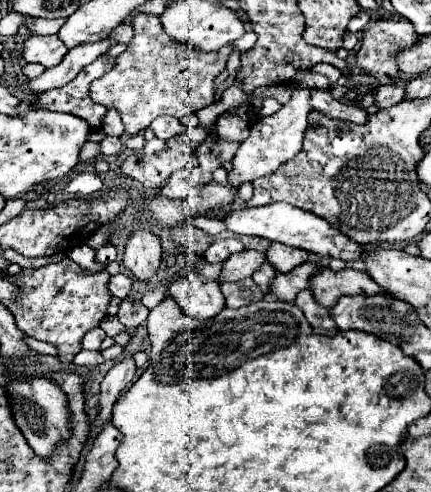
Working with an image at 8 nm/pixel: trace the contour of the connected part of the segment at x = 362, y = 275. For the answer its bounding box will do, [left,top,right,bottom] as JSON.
[312,268,382,308]

